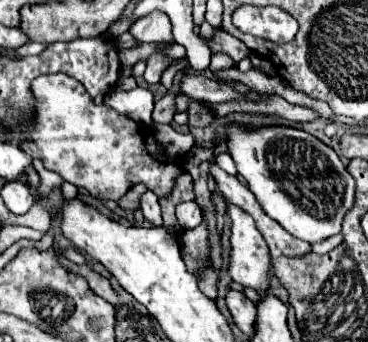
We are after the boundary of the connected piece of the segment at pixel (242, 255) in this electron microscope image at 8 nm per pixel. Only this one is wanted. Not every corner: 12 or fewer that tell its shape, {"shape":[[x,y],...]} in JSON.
{"shape":[[226,202],[232,220],[228,274],[270,288],[270,252],[254,220]]}

